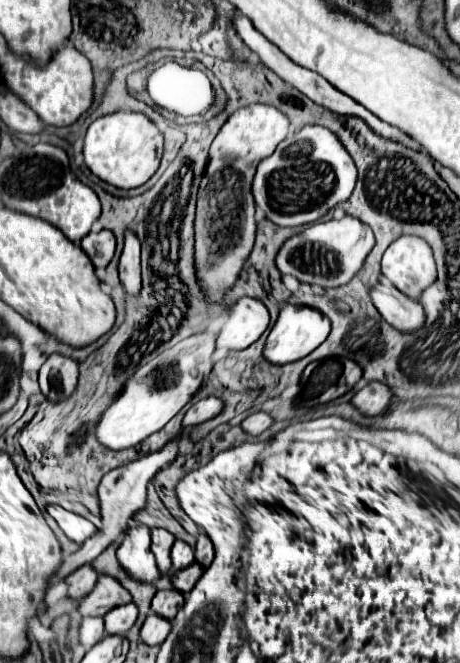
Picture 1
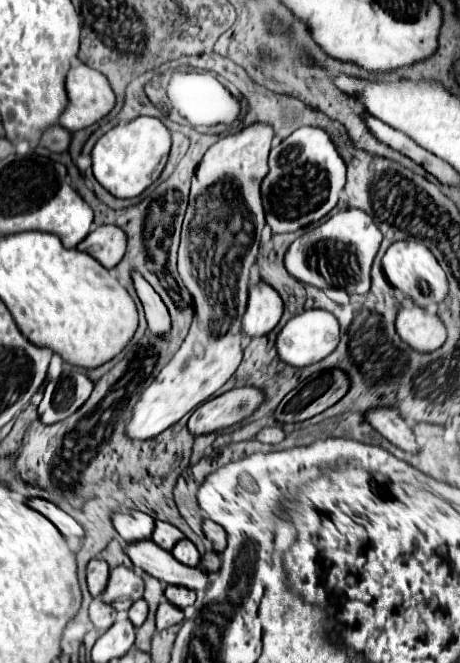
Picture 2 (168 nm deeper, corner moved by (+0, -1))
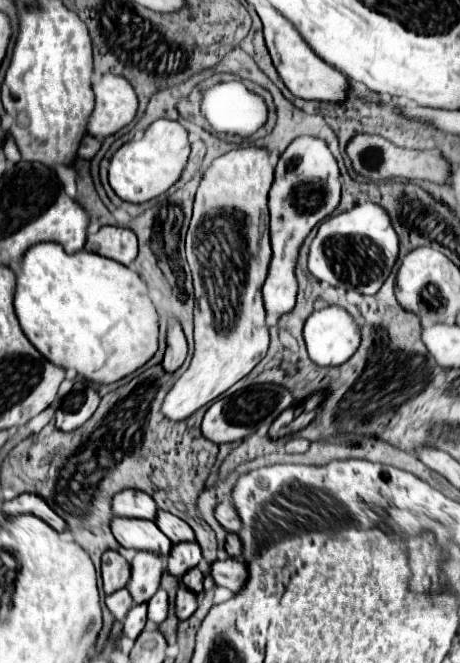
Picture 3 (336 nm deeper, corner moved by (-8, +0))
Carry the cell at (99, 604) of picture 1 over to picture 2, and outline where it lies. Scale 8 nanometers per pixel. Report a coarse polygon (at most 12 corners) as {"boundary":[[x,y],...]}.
{"boundary":[[115,567],[103,601],[127,611],[143,597],[141,571]]}

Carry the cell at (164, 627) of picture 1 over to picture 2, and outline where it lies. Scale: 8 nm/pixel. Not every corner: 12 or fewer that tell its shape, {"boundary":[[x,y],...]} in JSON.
{"boundary":[[163,599],[155,613],[157,631],[181,623],[183,611]]}

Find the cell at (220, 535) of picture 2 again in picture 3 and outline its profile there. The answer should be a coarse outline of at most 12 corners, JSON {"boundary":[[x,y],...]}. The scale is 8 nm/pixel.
{"boundary":[[231,502],[215,508],[215,518],[229,532],[241,530],[241,518]]}

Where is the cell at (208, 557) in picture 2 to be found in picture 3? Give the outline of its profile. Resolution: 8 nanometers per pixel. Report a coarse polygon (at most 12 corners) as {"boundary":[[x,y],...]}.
{"boundary":[[227,534],[225,550],[231,558],[243,552],[241,538]]}

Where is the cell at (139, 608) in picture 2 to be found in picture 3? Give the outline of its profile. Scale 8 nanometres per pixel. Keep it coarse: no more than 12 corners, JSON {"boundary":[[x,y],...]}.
{"boundary":[[163,588],[147,602],[149,620],[161,624],[169,614],[167,592]]}

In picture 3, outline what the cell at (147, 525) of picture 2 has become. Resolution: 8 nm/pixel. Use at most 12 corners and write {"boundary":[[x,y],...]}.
{"boundary":[[127,488],[113,496],[113,512],[155,520],[157,504],[147,492]]}

